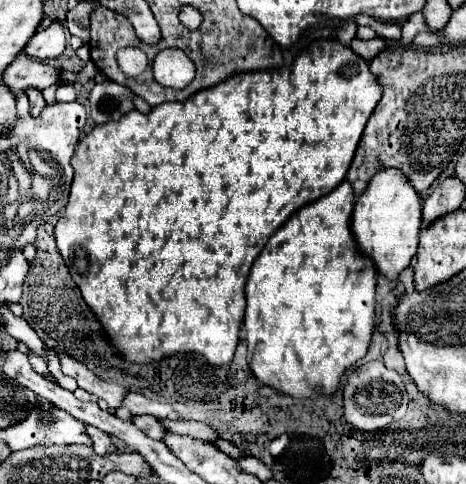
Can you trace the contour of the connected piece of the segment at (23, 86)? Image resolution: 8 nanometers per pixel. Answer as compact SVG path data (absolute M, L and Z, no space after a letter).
M17 56L11 66L3 74L3 82L9 84L11 92L27 90L29 86L35 86L39 90L55 84L61 78L63 68L43 64L43 62L31 62L23 56Z

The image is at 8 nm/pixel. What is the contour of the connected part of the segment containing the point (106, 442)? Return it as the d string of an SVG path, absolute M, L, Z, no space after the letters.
M87 424L87 434L91 436L91 440L93 440L93 448L95 448L95 452L97 452L99 456L103 456L105 452L109 452L109 450L115 448L113 442L111 442L111 436L109 436L107 432L103 432L103 430L91 426L91 424Z

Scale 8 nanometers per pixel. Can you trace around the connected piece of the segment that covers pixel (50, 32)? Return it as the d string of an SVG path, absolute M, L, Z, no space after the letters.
M53 20L49 28L45 28L43 32L37 32L31 38L25 52L39 58L39 60L47 60L47 58L55 58L55 56L63 54L65 46L67 46L65 28L59 20Z

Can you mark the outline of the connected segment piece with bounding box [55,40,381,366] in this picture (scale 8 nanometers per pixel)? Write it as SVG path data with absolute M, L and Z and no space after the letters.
M323 40L319 46L303 52L303 56L299 56L299 64L293 64L291 68L245 72L217 84L215 88L197 92L185 102L159 104L149 114L133 110L117 122L95 126L87 136L81 138L73 156L75 178L71 184L69 202L55 224L55 240L85 304L91 308L91 312L95 312L95 318L103 324L111 346L125 362L151 364L181 352L201 354L213 366L227 366L233 360L245 312L245 280L253 260L295 210L325 196L341 184L351 164L351 156L355 156L355 144L359 144L363 124L367 124L379 98L381 88L377 78L369 72L369 64L337 40Z

